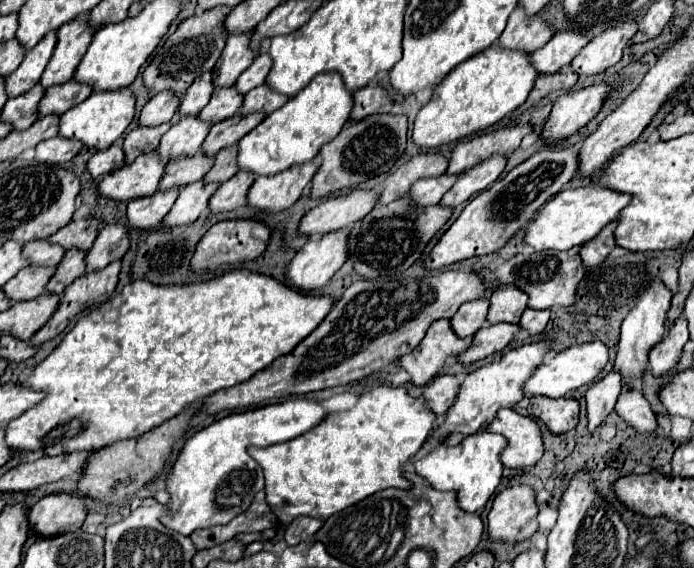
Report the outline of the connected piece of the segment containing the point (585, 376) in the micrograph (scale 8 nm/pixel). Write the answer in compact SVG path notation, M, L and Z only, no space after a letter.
M589 342L589 344L577 344L571 348L565 348L563 352L557 352L553 358L545 360L535 368L535 372L529 376L529 380L523 386L525 396L547 396L547 398L561 398L571 390L581 388L583 384L589 384L597 378L597 374L607 364L607 346L601 342Z

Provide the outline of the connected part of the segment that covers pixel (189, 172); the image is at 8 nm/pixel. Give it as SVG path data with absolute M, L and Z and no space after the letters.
M205 154L173 158L165 168L159 190L169 190L171 186L187 186L189 182L203 180L203 176L211 170L213 164L215 164L215 158Z

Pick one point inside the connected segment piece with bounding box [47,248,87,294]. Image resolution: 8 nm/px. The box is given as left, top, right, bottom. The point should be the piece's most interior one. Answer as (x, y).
(73, 265)

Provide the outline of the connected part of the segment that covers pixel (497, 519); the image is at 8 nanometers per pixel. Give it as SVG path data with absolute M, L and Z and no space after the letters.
M511 486L497 494L489 512L489 536L509 544L529 538L537 530L537 502L531 486Z

